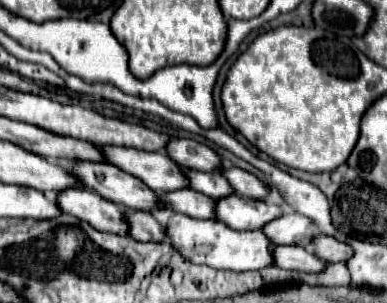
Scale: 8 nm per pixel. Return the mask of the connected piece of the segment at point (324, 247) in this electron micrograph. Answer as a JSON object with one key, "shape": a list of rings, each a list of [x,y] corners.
{"shape":[[[317,236],[313,242],[315,242],[315,254],[325,262],[347,262],[355,254],[349,244],[331,236]]]}

